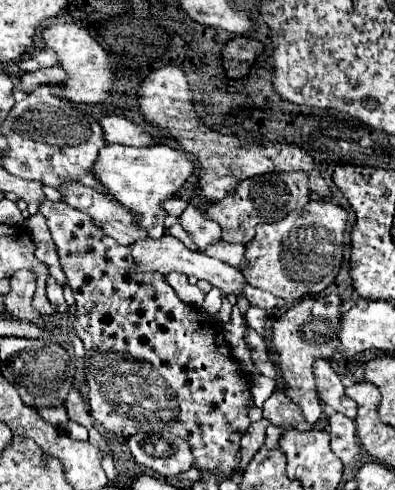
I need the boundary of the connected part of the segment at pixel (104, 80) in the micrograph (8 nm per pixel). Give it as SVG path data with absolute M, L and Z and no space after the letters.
M48 25L42 31L42 39L44 39L46 47L56 51L58 63L66 71L66 81L60 83L64 99L74 101L74 103L100 103L110 97L108 89L118 79L118 75L114 75L114 71L108 63L108 53L98 45L98 41L92 35L88 35L88 31L84 27Z

